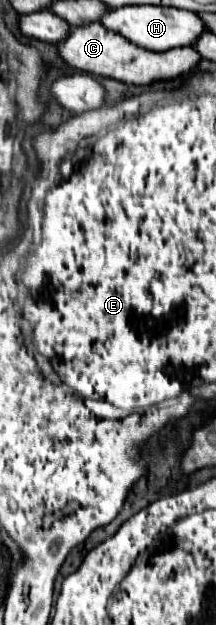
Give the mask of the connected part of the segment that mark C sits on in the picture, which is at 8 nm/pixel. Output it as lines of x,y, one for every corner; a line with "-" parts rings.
100,23
72,27
68,31
68,37
56,43
56,49
60,59
68,67
74,67
98,77
110,77
122,83
132,83
132,85
148,85
160,79
174,79
182,73
188,73
200,61
200,55
190,47
176,47
162,53
146,51
142,47
132,45
130,41
126,41
122,35
114,31
106,31

